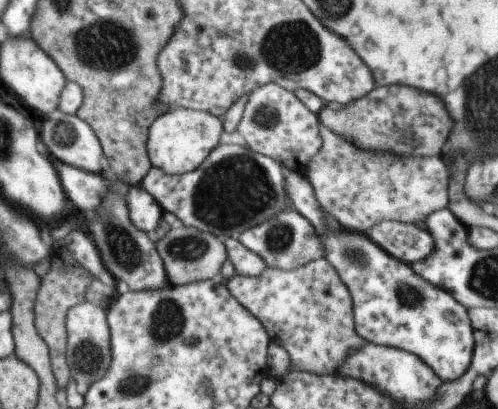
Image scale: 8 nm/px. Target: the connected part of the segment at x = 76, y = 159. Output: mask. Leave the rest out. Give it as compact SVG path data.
M53 113L43 118L43 144L51 157L88 173L100 172L102 148L88 124L75 115Z

